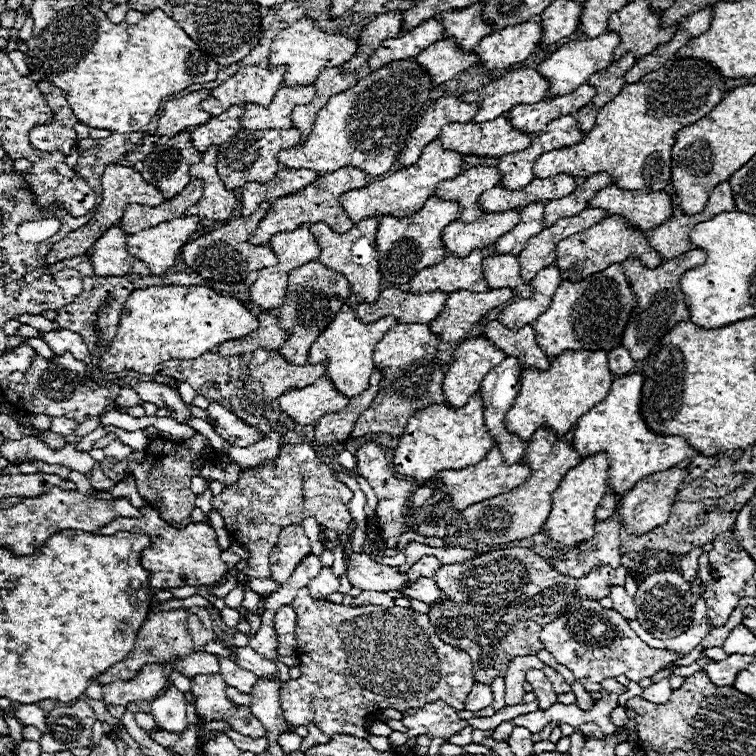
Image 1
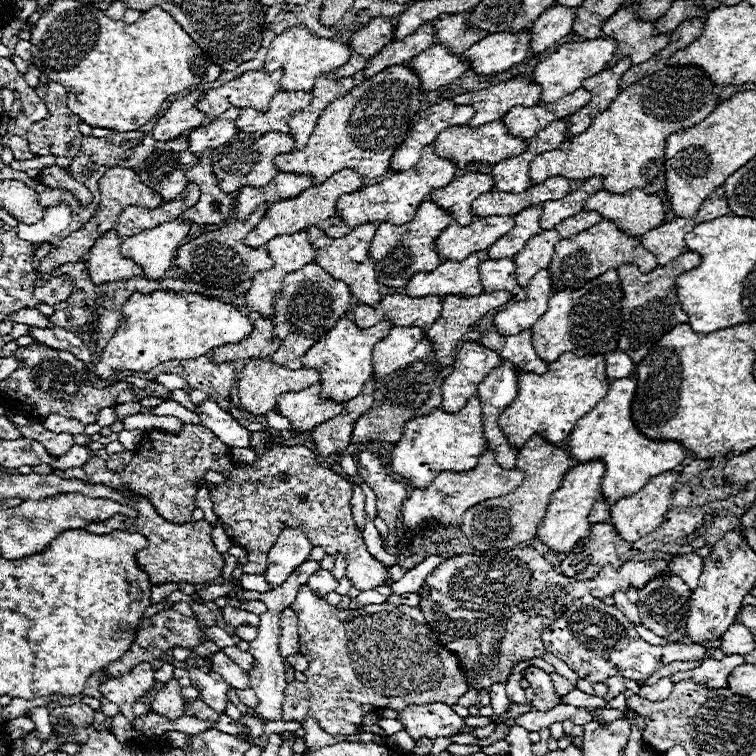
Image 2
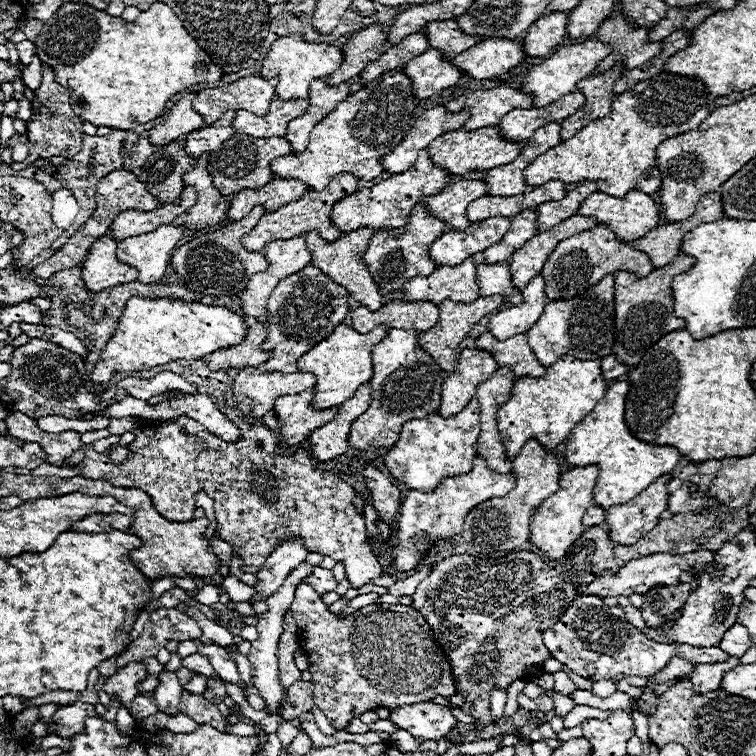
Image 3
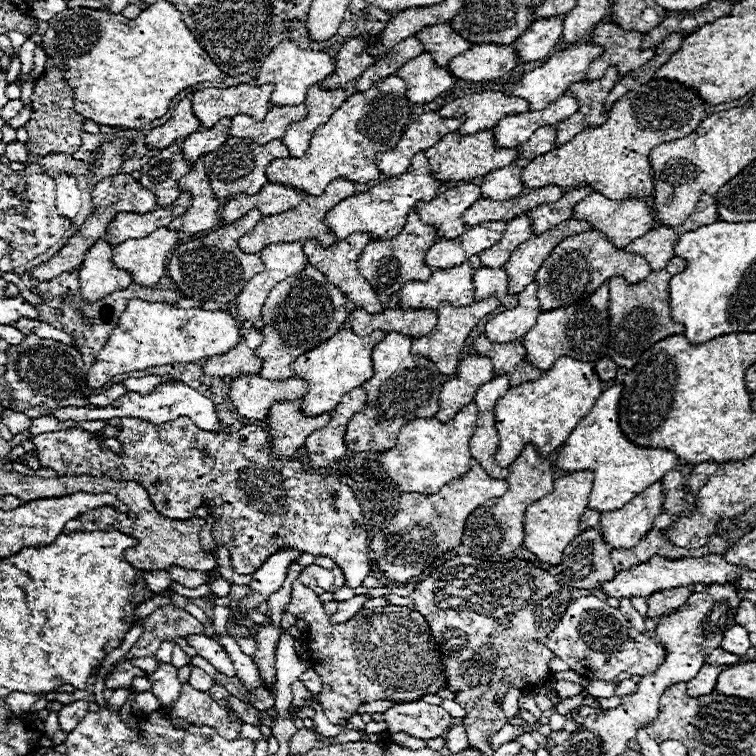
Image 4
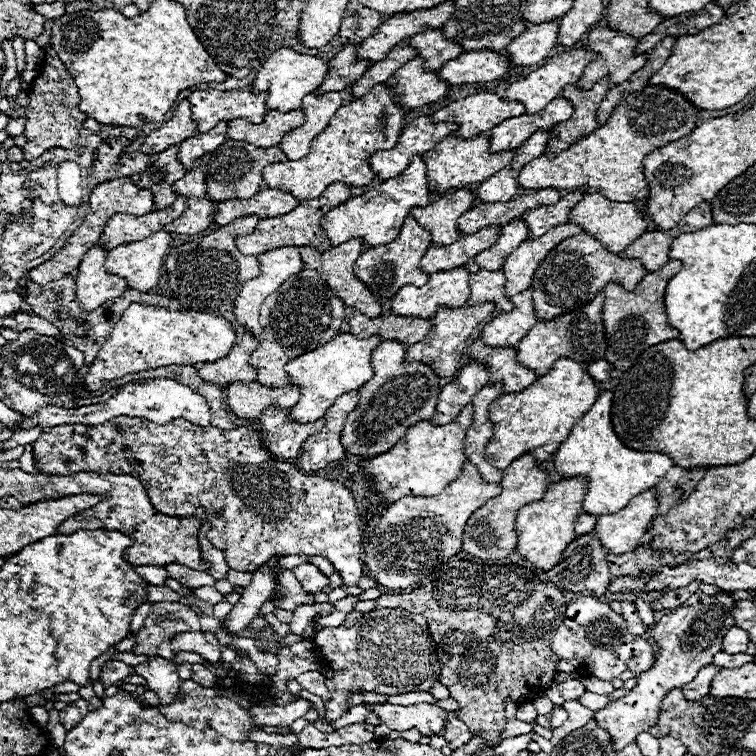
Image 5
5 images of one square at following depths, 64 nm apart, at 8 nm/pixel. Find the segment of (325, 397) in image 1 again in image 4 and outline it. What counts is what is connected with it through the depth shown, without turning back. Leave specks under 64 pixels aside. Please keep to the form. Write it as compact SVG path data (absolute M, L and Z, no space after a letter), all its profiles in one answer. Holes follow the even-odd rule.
M300 400L274 402L268 410L268 430L272 452L276 456L294 456L306 438L330 422L330 412L320 418L304 418L300 414Z

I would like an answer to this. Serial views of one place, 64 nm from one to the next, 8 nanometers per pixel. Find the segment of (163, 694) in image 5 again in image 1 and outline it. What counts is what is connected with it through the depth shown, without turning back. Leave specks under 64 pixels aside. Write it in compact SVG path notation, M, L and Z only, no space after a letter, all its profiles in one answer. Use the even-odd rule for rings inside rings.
M170 684L166 688L166 692L156 696L150 706L152 706L150 714L156 718L156 722L162 730L170 730L170 732L186 730L186 726L188 726L186 700L184 700L184 694L174 684Z

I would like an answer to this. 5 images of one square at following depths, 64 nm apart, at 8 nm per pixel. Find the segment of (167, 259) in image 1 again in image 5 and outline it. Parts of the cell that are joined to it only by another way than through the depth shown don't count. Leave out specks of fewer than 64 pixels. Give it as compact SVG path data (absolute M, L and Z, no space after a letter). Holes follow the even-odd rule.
M160 230L140 242L110 250L106 256L106 272L124 278L132 290L148 292L160 280L160 270L172 238L172 234Z

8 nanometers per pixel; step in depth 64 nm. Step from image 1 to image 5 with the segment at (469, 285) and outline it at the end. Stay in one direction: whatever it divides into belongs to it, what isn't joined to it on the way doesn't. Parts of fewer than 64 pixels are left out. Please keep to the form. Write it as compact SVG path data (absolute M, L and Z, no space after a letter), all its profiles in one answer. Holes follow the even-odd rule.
M456 268L456 270L432 274L428 284L424 284L422 288L408 284L400 292L396 292L390 304L392 314L430 318L440 306L462 308L470 298L468 278L470 274L466 268Z

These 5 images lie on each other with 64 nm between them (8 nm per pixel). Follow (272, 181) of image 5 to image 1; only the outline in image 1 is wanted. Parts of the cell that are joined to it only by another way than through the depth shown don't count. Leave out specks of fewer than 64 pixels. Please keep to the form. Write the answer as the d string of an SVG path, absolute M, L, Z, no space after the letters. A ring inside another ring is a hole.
M414 58L408 62L392 62L384 70L376 70L376 74L366 74L346 92L332 96L316 116L308 140L302 146L280 152L276 160L284 168L310 168L318 176L344 166L360 168L372 178L382 176L394 166L410 136L412 124L420 120L430 90L432 82Z

